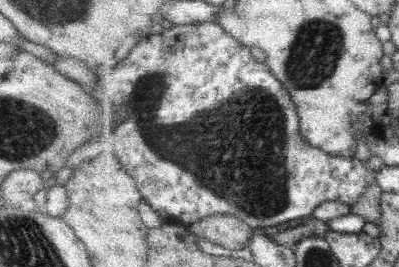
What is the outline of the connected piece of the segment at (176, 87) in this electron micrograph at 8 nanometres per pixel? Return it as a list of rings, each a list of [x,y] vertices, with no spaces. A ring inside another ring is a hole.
[[[205,22],[190,25],[178,25],[164,30],[161,34],[152,34],[140,40],[130,55],[118,64],[118,67],[110,73],[104,70],[97,74],[97,83],[89,89],[92,98],[98,103],[104,103],[104,109],[112,109],[116,113],[116,126],[114,132],[98,132],[93,140],[93,150],[88,145],[82,144],[64,160],[66,168],[74,169],[81,160],[88,158],[93,151],[104,156],[116,156],[122,165],[126,166],[129,174],[137,181],[138,189],[141,190],[143,201],[149,204],[159,215],[165,224],[184,225],[203,220],[215,214],[236,216],[250,225],[250,228],[272,227],[278,223],[294,221],[300,217],[313,215],[314,210],[324,202],[340,201],[348,205],[355,204],[360,196],[366,192],[368,185],[377,183],[376,174],[378,169],[366,166],[366,161],[354,157],[338,157],[332,153],[322,151],[318,146],[312,145],[303,135],[300,135],[300,116],[298,107],[294,103],[290,91],[277,79],[266,63],[258,62],[250,53],[250,47],[231,35],[218,22]]]

